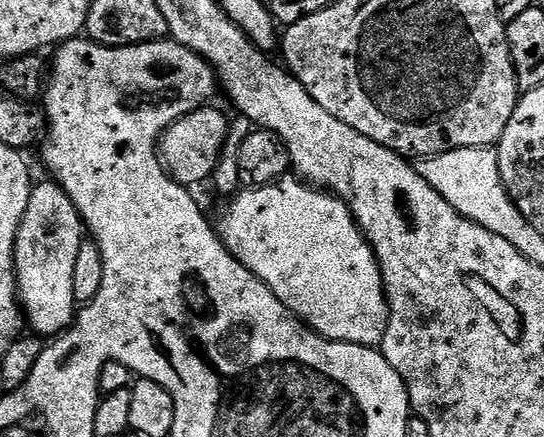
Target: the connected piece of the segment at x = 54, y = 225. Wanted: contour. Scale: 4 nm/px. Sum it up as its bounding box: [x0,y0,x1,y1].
[16,181,86,337]

